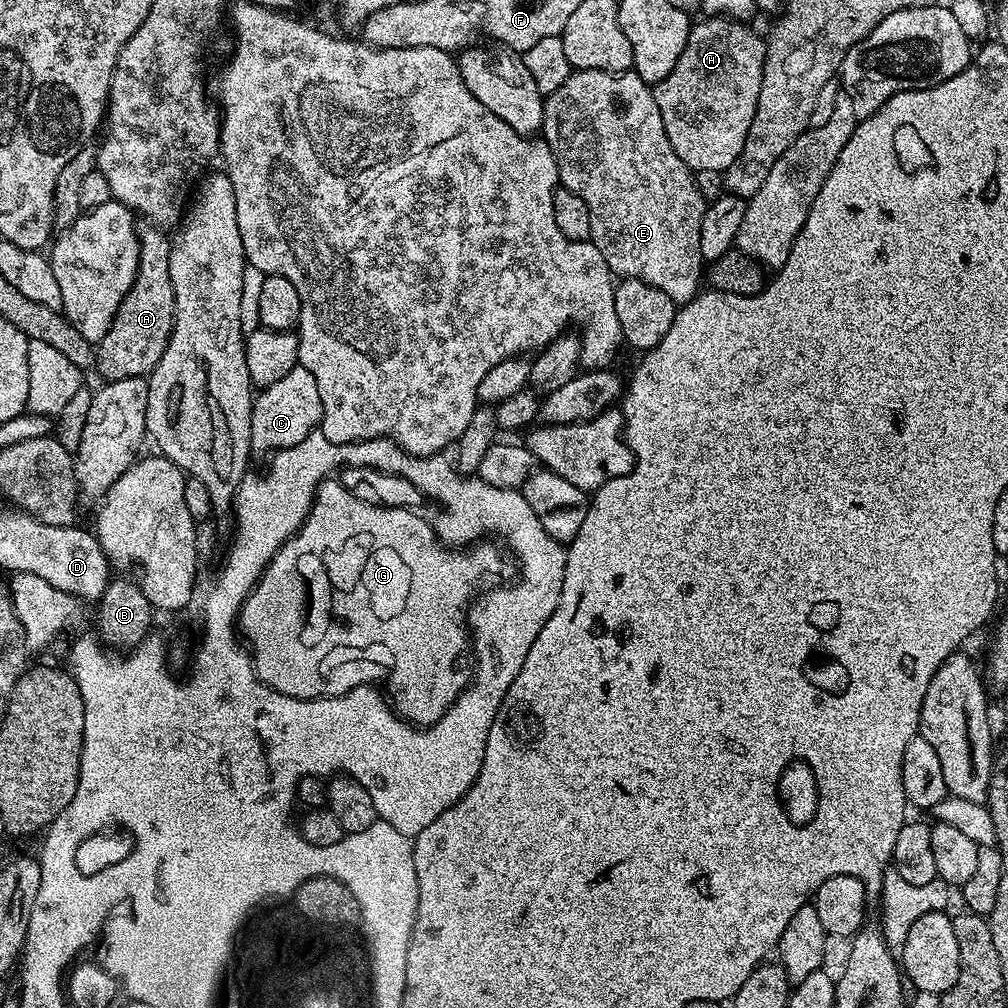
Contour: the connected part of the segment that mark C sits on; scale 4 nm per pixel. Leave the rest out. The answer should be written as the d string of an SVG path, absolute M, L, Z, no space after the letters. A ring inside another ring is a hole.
M297 367L286 374L279 382L263 389L253 399L252 417L250 418L250 438L253 453L271 454L279 448L298 446L302 438L317 431L322 418L322 398L318 394L318 382L314 382L314 374L310 370Z

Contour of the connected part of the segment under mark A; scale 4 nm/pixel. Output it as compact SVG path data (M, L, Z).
M147 222L136 224L136 237L140 243L136 277L106 330L106 338L95 345L94 368L104 375L105 381L151 374L170 342L172 324L176 320L174 282L170 282L171 239L156 225Z

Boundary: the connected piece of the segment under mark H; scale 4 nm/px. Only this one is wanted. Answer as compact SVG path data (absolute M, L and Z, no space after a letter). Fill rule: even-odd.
M712 14L704 19L708 20L700 20L697 24L695 21L691 25L688 41L678 58L678 62L674 62L674 70L670 70L670 74L666 74L666 78L662 78L662 82L655 84L652 88L652 96L658 102L658 110L662 114L662 126L666 126L666 138L670 138L670 146L674 146L674 154L678 154L678 158L682 158L682 162L686 162L686 166L691 168L693 173L717 172L717 174L723 174L728 171L731 164L740 159L742 146L746 146L746 134L750 134L750 122L754 122L754 110L758 110L758 90L762 88L766 40L763 35L759 36L754 29L748 28L752 26L727 16Z

